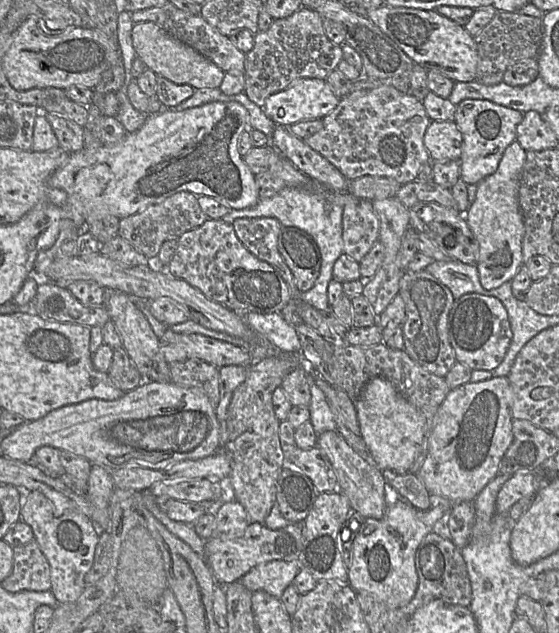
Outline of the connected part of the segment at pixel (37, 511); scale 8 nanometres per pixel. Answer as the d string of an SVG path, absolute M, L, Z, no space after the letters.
M23 490L23 494L20 520L32 528L34 540L49 562L50 591L58 604L72 602L87 586L85 576L93 566L100 531L88 516L79 511L66 511L55 517L52 502L39 491Z

